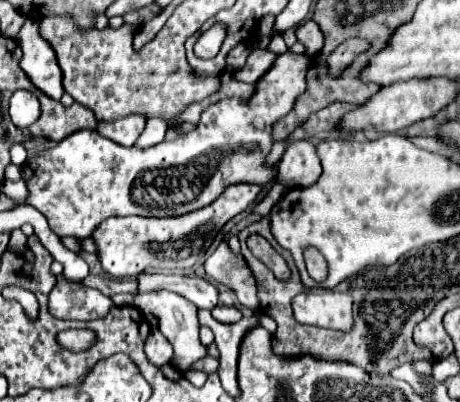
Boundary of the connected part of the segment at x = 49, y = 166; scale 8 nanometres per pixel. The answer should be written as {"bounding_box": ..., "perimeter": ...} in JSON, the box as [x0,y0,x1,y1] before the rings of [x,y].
{"bounding_box":[21,51,309,237],"perimeter":[[[285,51],[273,69],[257,83],[253,99],[221,99],[211,105],[199,121],[199,127],[189,133],[177,133],[173,139],[165,139],[149,149],[121,147],[97,131],[77,131],[57,143],[57,147],[43,151],[25,161],[21,167],[23,179],[29,187],[29,203],[41,211],[53,233],[69,237],[89,237],[95,223],[107,217],[141,215],[141,217],[177,217],[213,203],[229,185],[237,183],[269,183],[273,167],[265,165],[265,155],[271,151],[271,125],[291,111],[293,99],[305,91],[305,67],[309,67],[305,55]]]}

